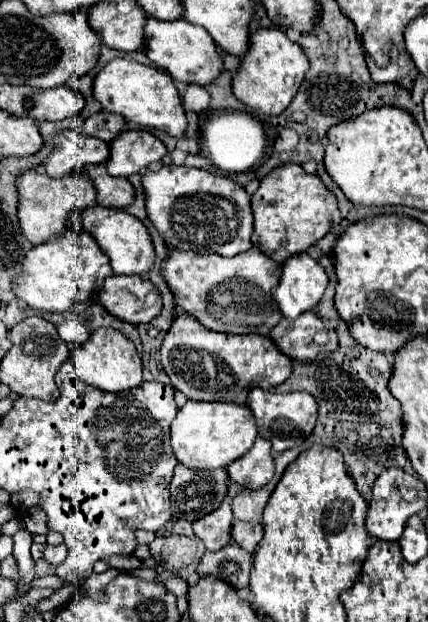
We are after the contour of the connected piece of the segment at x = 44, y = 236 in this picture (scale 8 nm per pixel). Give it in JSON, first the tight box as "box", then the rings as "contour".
{"box":[17,170,95,246],"contour":[[[27,170],[17,176],[17,192],[19,192],[19,224],[25,238],[37,246],[49,240],[57,240],[67,230],[67,222],[71,212],[85,210],[95,206],[95,188],[89,176],[83,180],[83,188],[77,186],[77,176],[67,174],[63,178],[49,178],[47,174],[39,174],[37,170]]]}

